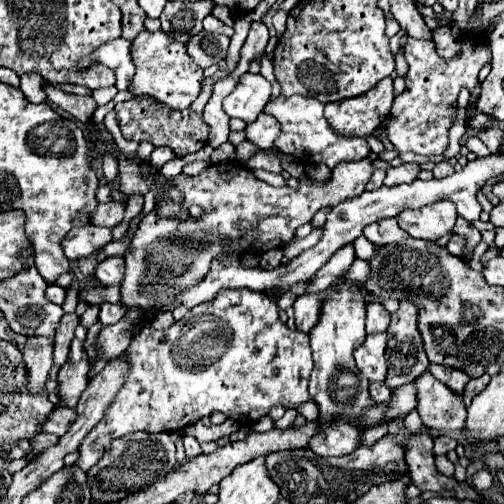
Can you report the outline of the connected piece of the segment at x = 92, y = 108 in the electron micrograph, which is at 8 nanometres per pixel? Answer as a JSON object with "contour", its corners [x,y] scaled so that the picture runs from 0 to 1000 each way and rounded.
{"contour":[[[87,167],[87,183],[95,190],[99,202],[107,202],[111,210],[119,210],[123,218],[139,222],[147,234],[155,234],[159,242],[175,242],[183,238],[187,222],[190,222],[190,202],[183,190],[151,190],[151,187],[131,187],[123,179],[111,179],[99,167]]]}

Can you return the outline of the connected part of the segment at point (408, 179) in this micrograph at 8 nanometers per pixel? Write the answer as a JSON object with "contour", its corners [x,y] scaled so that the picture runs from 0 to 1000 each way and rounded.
{"contour":[[[794,325],[786,333],[774,333],[766,341],[766,369],[786,369],[786,365],[817,365],[829,353],[833,329],[829,325]]]}

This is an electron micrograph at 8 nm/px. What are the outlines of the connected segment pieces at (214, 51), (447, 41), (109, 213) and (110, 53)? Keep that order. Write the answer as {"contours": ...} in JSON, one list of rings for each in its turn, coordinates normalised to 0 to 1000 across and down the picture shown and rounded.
{"contours":[[[[401,60],[377,75],[369,95],[397,135],[413,135],[421,127],[433,127],[452,107],[452,91],[456,91],[452,71]]],[[[869,52],[869,56],[857,63],[857,79],[865,83],[869,103],[873,103],[881,115],[885,115],[885,111],[893,115],[893,107],[905,107],[909,95],[913,95],[909,79],[897,71],[893,52]]],[[[214,401],[214,405],[198,405],[190,413],[190,421],[183,425],[183,444],[187,448],[210,448],[210,452],[226,452],[242,440],[250,421],[250,401]]],[[[234,75],[226,83],[206,87],[194,103],[187,103],[187,115],[230,143],[230,175],[234,179],[254,179],[262,151],[266,151],[266,123],[258,115],[258,83],[254,79]]]]}

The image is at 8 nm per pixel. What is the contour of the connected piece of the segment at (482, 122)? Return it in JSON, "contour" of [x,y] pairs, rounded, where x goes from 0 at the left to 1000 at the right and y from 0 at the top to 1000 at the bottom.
{"contour":[[[929,206],[925,210],[925,234],[921,238],[925,238],[925,254],[933,262],[952,262],[952,258],[964,258],[976,246],[984,246],[984,234],[980,230],[944,222],[944,206]]]}

